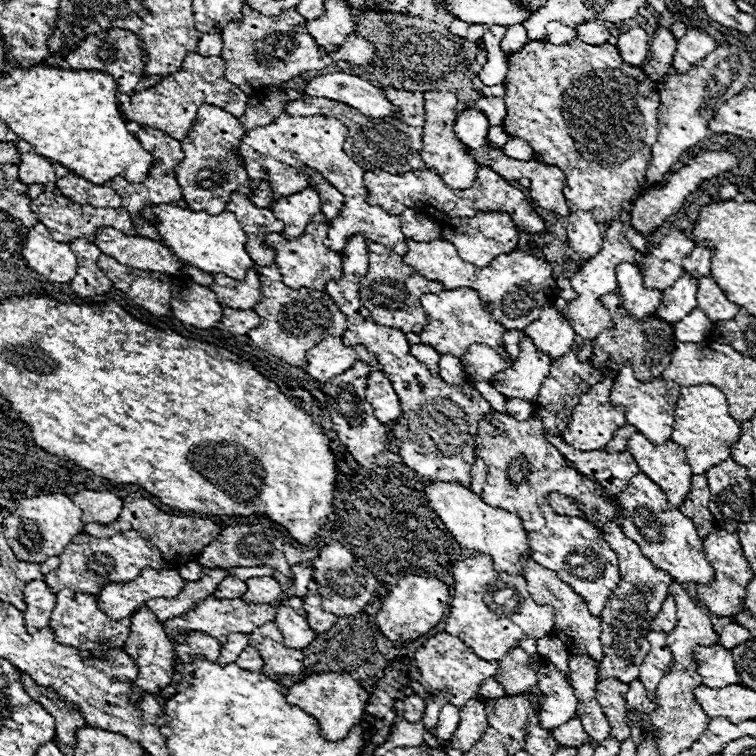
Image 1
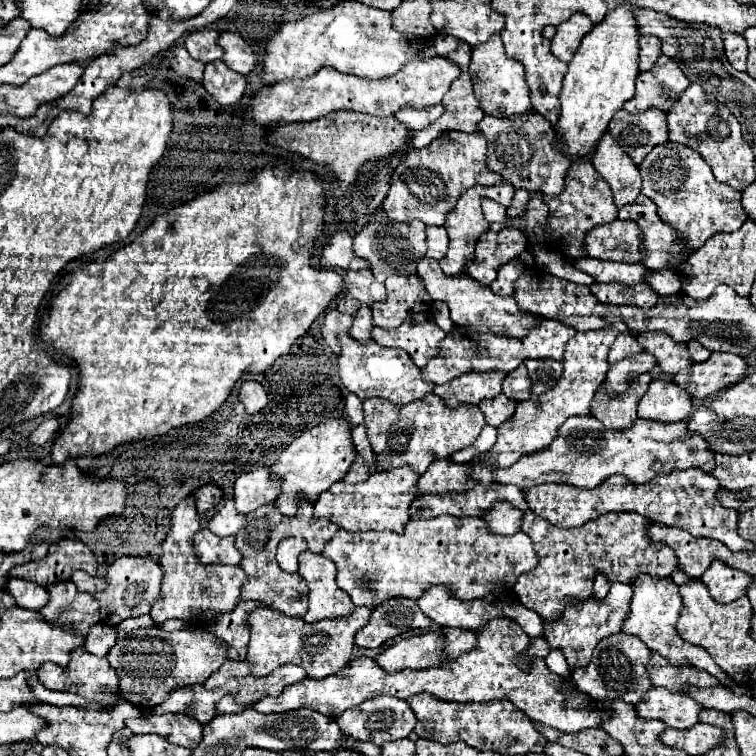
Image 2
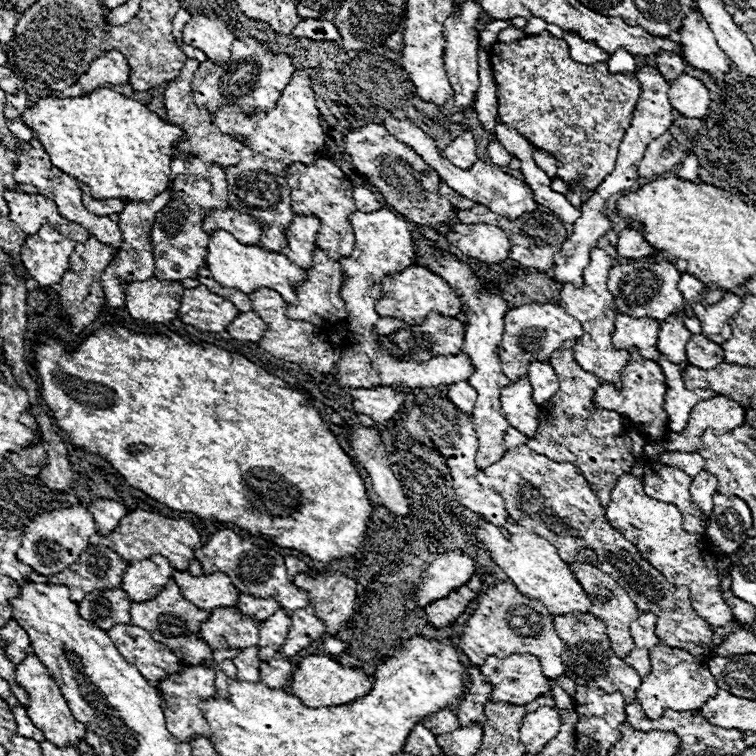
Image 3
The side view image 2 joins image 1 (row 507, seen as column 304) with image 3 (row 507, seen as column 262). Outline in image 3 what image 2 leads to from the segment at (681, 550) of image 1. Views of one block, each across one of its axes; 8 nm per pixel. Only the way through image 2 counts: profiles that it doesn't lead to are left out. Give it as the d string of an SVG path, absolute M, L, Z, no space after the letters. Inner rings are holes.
M624 472L618 478L618 484L612 490L612 500L606 506L606 518L640 550L648 562L652 562L652 566L656 566L656 570L668 578L668 582L684 584L690 588L694 594L694 610L708 624L730 626L734 622L734 616L722 598L716 556L708 548L708 542L702 536L684 530L684 520L676 506L648 498L644 494L642 478L634 478L630 472Z

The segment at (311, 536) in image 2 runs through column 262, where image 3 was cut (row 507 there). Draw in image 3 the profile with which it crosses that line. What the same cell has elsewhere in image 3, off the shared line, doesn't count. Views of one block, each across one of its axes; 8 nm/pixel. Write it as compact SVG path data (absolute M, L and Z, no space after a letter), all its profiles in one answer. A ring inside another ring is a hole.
M526 444L508 450L500 462L480 470L478 482L484 488L496 490L504 498L508 514L526 530L540 534L540 538L556 546L564 562L582 560L594 564L612 576L624 590L628 590L638 610L654 612L658 616L656 634L662 642L674 648L688 650L694 656L708 656L712 644L712 630L690 604L690 590L686 586L670 584L656 568L652 568L604 516L604 506L592 492L582 472L570 462L554 462L536 454Z

